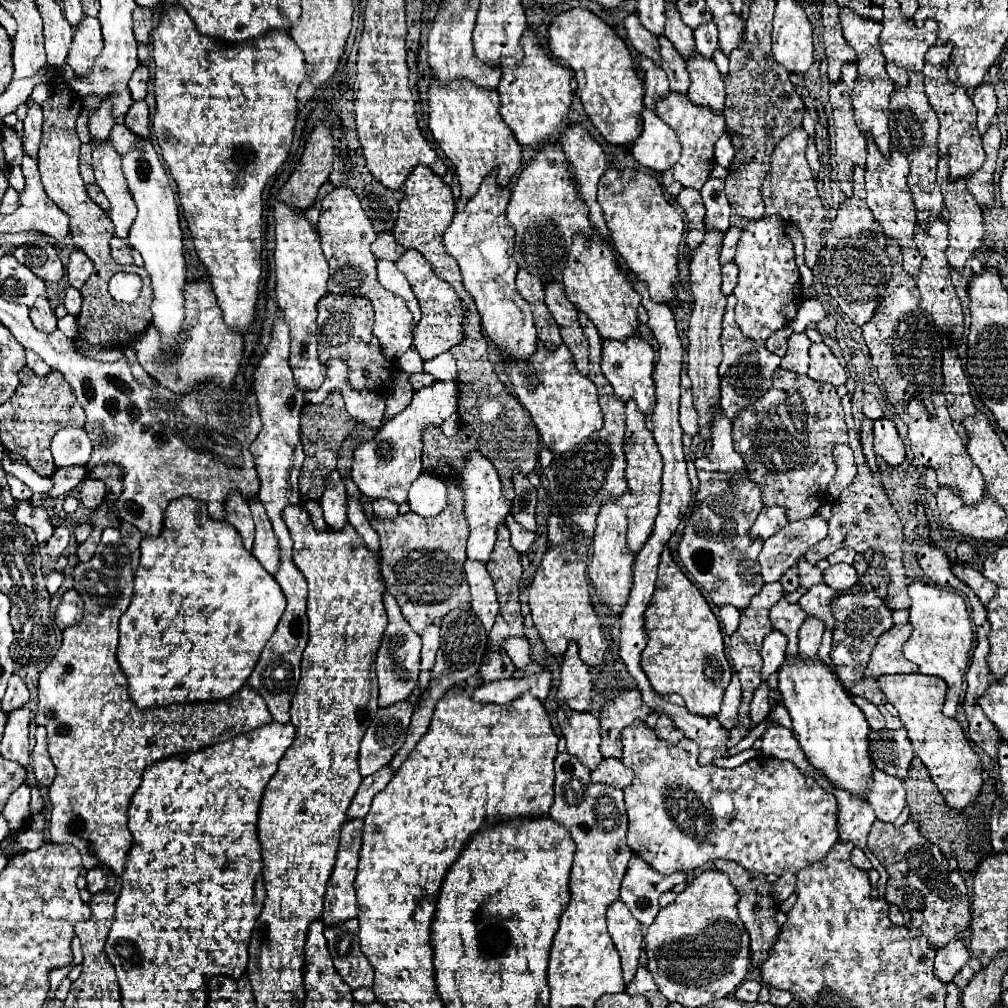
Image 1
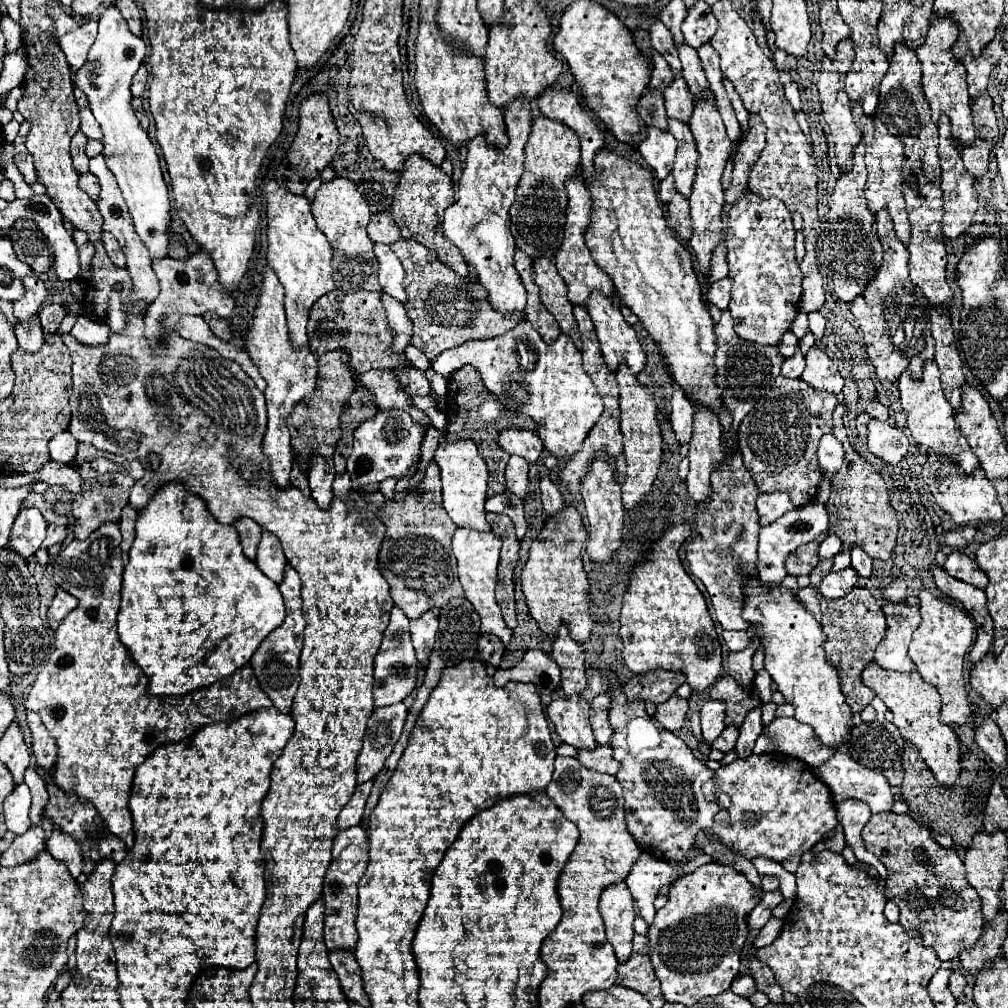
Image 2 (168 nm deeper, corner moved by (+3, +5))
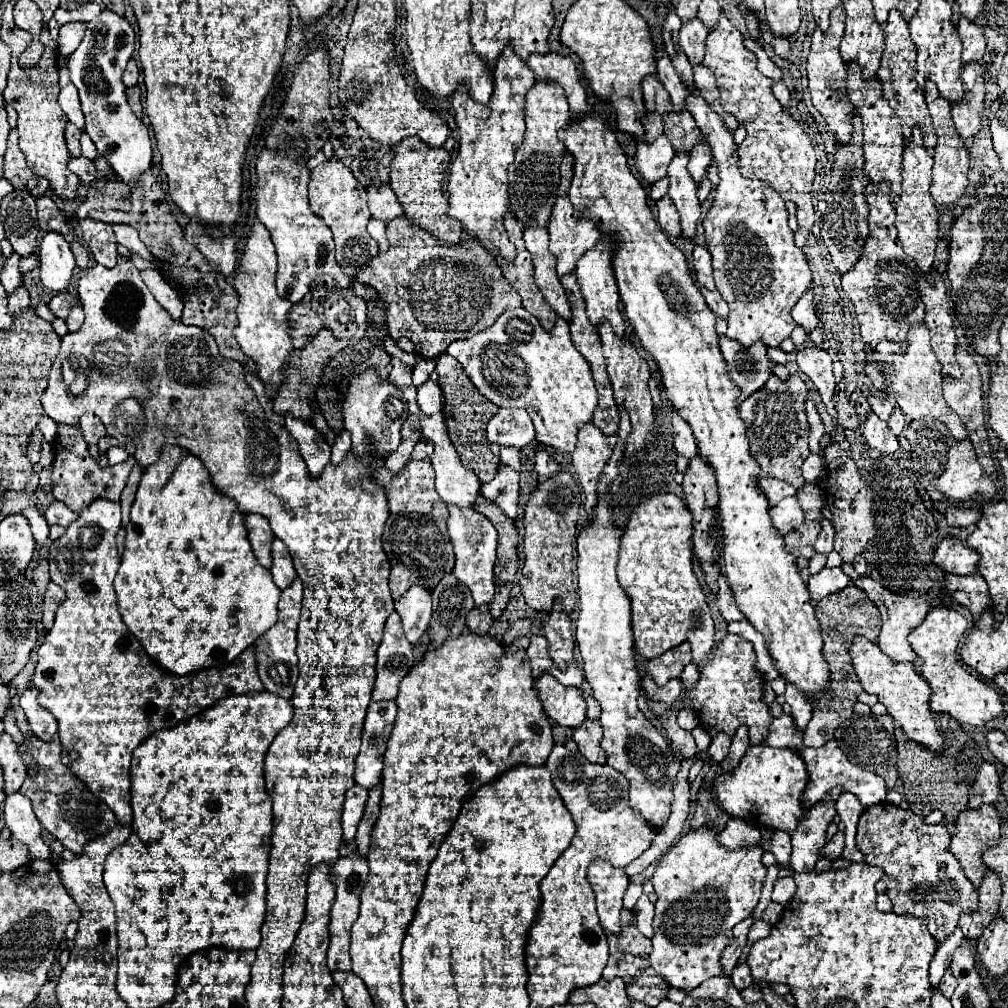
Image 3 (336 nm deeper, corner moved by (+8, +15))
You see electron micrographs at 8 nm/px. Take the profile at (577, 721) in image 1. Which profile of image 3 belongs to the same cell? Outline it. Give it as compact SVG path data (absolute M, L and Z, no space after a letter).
M543 673L535 679L533 687L539 693L545 713L563 727L579 727L585 721L585 701L579 687L561 685L553 675Z

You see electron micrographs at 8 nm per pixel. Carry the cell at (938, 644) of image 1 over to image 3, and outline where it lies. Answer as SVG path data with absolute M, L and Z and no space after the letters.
M933 607L925 617L925 621L909 635L909 643L917 653L917 657L923 661L921 665L923 679L933 689L929 701L931 709L935 713L947 713L965 725L985 725L987 721L1003 713L1003 697L989 683L969 673L961 657L955 653L955 647L959 645L965 629L967 629L967 621L961 613L945 607Z

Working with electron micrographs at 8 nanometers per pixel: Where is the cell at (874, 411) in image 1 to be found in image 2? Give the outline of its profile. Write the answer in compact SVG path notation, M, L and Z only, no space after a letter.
M872 401L872 403L868 403L868 407L866 407L866 413L868 413L870 417L874 417L874 419L880 419L880 421L888 421L888 419L890 419L890 415L888 415L888 409L886 409L882 403L878 403L878 401Z

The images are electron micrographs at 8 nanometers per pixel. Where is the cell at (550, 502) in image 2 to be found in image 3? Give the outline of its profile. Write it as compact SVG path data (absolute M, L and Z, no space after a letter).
M539 449L535 453L535 471L539 473L541 479L547 479L559 471L559 463L553 459L553 455L547 449Z

